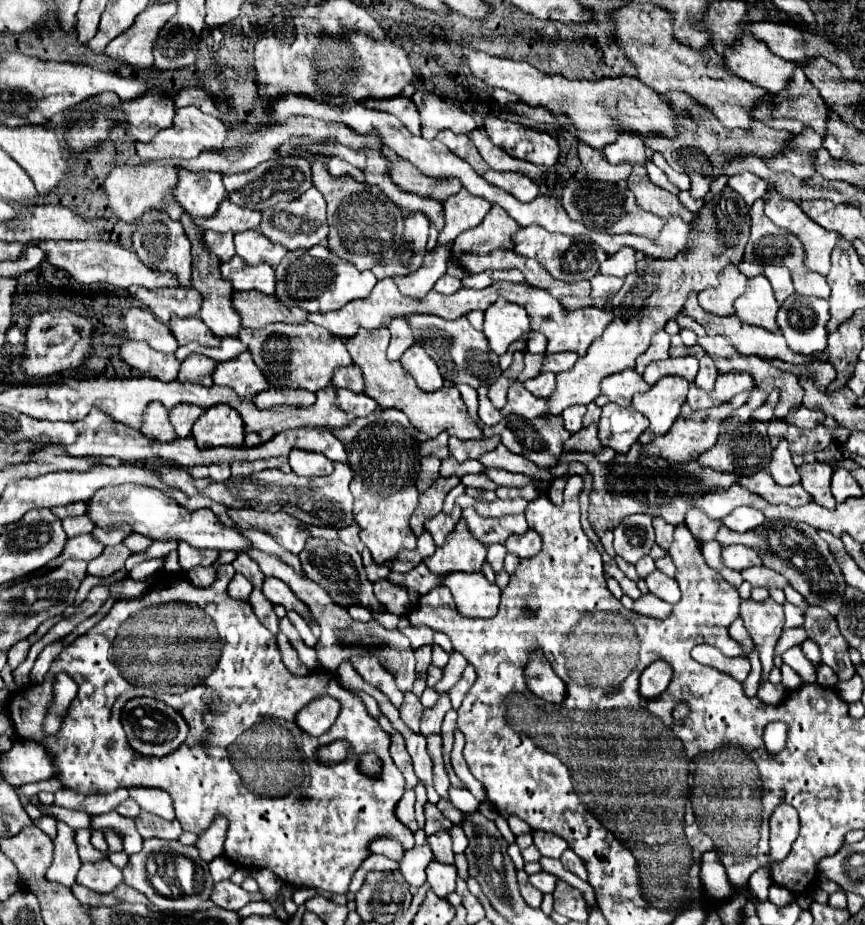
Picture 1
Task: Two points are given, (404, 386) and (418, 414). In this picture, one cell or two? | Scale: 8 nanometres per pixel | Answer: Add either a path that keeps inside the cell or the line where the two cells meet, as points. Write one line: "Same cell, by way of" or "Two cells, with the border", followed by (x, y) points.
Same cell, by way of (408, 400)

